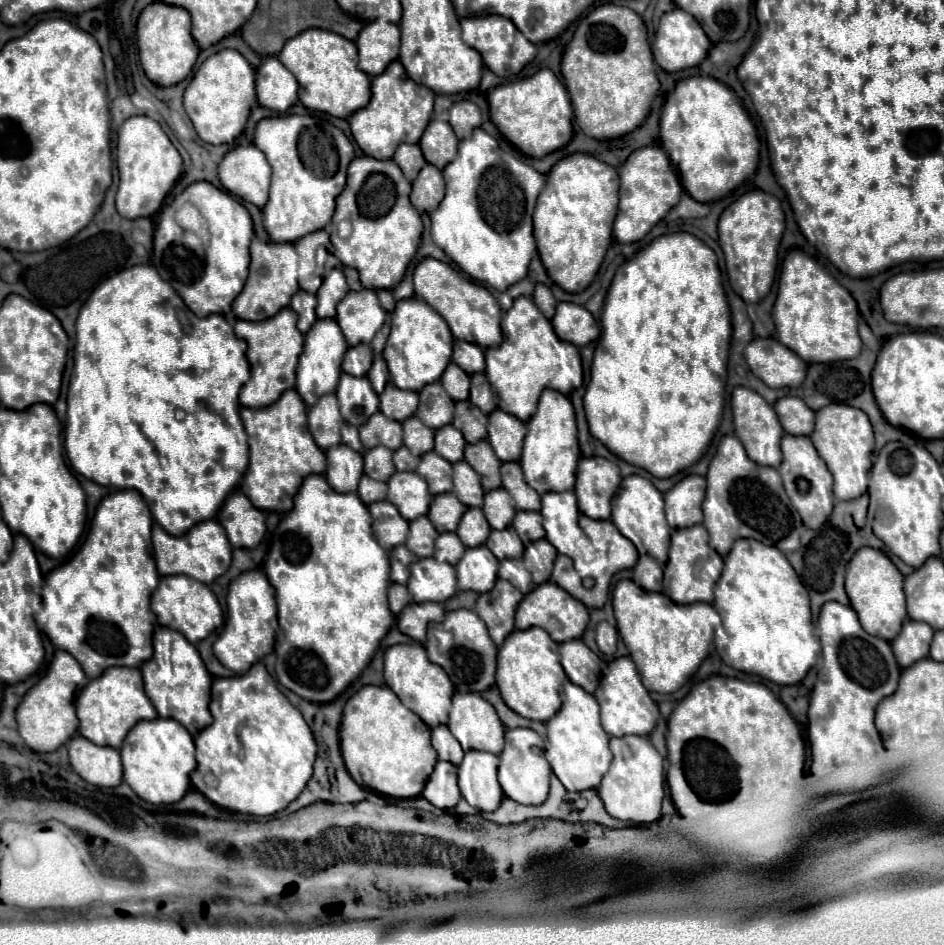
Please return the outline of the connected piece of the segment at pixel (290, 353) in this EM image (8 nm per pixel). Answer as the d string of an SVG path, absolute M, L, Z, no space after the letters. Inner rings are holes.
M283 308L277 316L263 320L261 324L235 320L237 338L247 344L247 360L251 364L251 378L241 388L239 402L247 408L263 408L265 404L273 404L281 396L281 392L295 388L295 368L299 354L303 352L303 334L297 330L297 314L291 308Z

